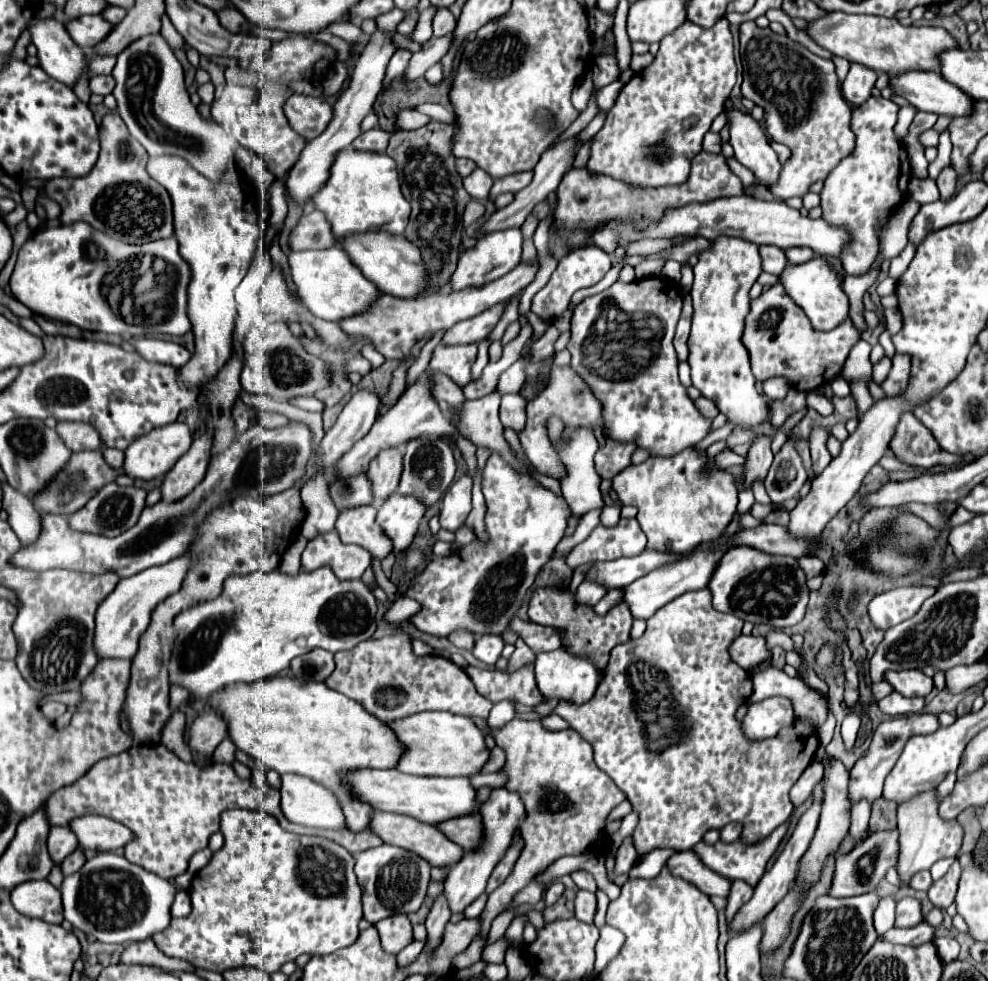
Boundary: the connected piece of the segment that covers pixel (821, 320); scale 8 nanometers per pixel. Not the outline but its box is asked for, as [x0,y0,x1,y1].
[778,258,848,330]

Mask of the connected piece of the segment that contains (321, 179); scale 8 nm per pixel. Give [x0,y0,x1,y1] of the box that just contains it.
[288,32,396,204]

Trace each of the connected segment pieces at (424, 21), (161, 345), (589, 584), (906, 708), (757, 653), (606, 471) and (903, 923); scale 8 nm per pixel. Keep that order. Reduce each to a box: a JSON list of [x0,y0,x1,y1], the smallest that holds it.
[[410,6,438,44],[130,338,190,368],[576,578,608,606],[878,692,924,716],[730,636,770,672],[596,440,634,478],[896,898,924,928]]

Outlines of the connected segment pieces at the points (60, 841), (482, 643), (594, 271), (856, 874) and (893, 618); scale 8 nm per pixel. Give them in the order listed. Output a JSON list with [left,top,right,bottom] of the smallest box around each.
[[48,826,78,864],[472,636,504,664],[532,248,612,320],[830,828,900,898],[868,586,936,630]]

